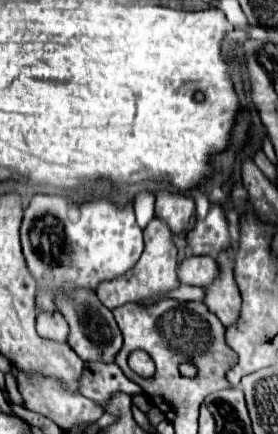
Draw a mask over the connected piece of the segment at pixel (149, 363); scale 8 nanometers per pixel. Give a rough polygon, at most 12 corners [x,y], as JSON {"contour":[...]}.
{"contour":[[145,351],[129,355],[129,367],[149,379],[155,375],[155,363]]}

